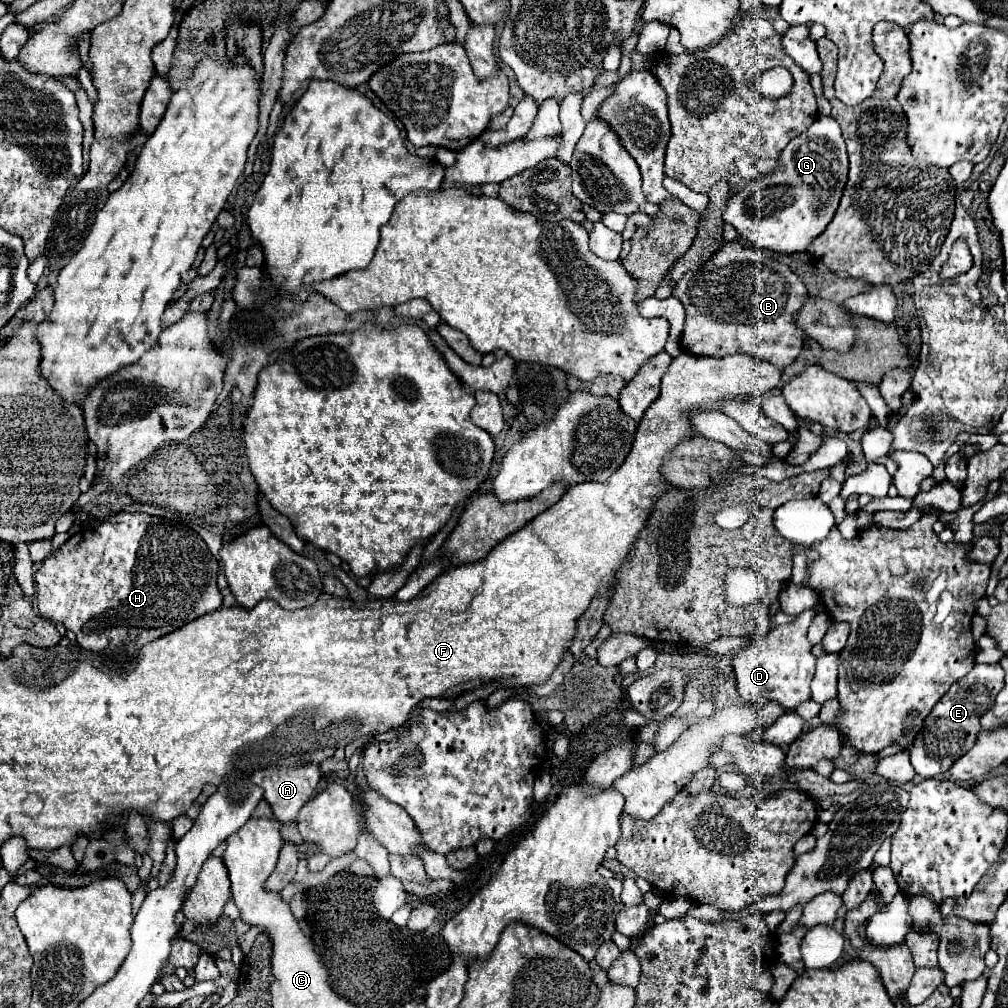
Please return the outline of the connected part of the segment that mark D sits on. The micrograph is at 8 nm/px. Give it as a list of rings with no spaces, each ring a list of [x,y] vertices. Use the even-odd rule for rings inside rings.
[[[815,609],[803,611],[789,625],[777,625],[765,637],[753,641],[733,657],[737,693],[745,703],[763,709],[769,701],[779,703],[785,711],[797,709],[799,703],[811,697],[811,679],[815,673],[815,657],[807,641],[807,627],[815,617]]]

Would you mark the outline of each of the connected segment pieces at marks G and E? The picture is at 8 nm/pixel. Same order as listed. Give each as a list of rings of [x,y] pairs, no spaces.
[[[817,115],[809,131],[795,137],[783,151],[779,169],[747,189],[729,197],[723,221],[731,223],[741,239],[775,253],[807,253],[811,241],[819,237],[839,207],[847,183],[847,151],[835,119]]]
[[[999,663],[995,665],[975,665],[969,675],[951,685],[951,689],[939,699],[937,707],[925,719],[923,731],[915,737],[911,747],[911,765],[925,779],[937,777],[945,773],[959,757],[963,757],[977,741],[981,731],[979,719],[985,711],[995,703],[995,695],[1003,689],[1003,669]]]

